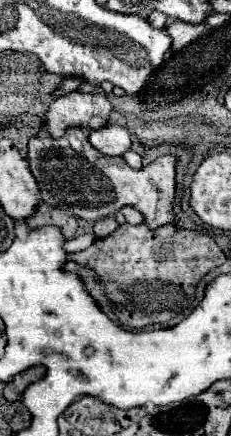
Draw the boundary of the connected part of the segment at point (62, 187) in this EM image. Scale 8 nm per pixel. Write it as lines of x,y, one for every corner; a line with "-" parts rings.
70,126
60,138
50,138
42,132
30,136
26,158
38,182
42,200
66,214
96,222
116,214
124,204
130,204
144,214
144,222
150,228
174,222
170,206
174,202
176,158
170,154
156,158
150,166
134,170
120,156
100,156
100,152
90,146
88,132
84,128

